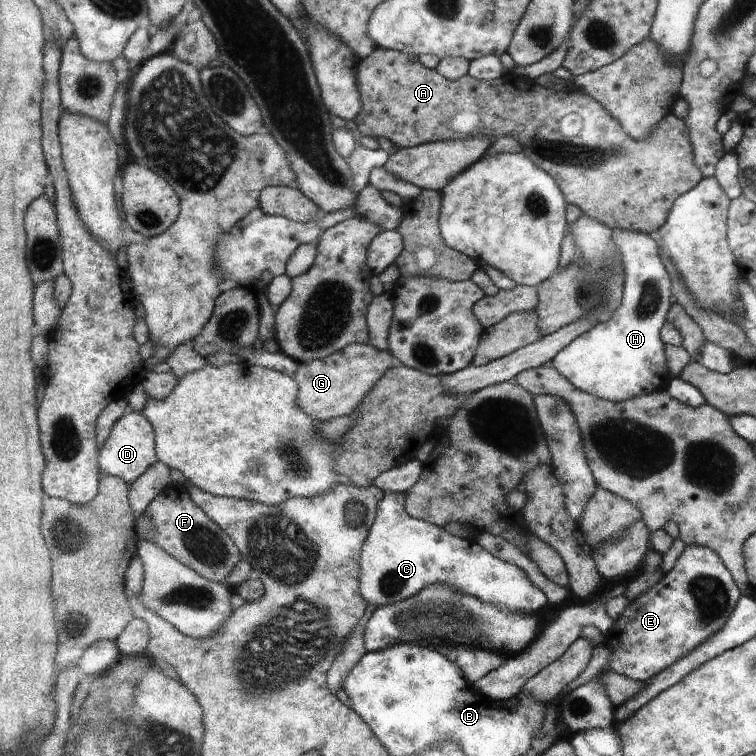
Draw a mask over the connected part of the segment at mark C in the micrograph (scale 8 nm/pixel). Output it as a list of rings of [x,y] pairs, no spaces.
[[[385,494],[377,511],[376,528],[371,528],[372,540],[368,540],[368,548],[364,548],[364,596],[368,602],[375,602],[377,606],[392,604],[415,595],[427,584],[446,581],[461,591],[480,597],[480,600],[492,601],[509,609],[524,609],[534,613],[547,604],[547,595],[519,565],[500,560],[473,538],[453,535],[440,525],[411,517],[404,510],[403,500],[404,496],[400,494]]]

